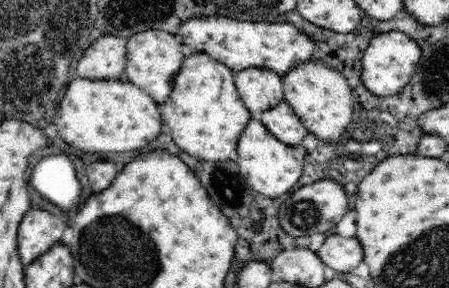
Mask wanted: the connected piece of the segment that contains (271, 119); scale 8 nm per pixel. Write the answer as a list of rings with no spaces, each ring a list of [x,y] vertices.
[[[286,101],[276,104],[276,107],[264,111],[258,117],[270,133],[274,134],[282,143],[291,146],[299,147],[302,139],[309,133]]]

